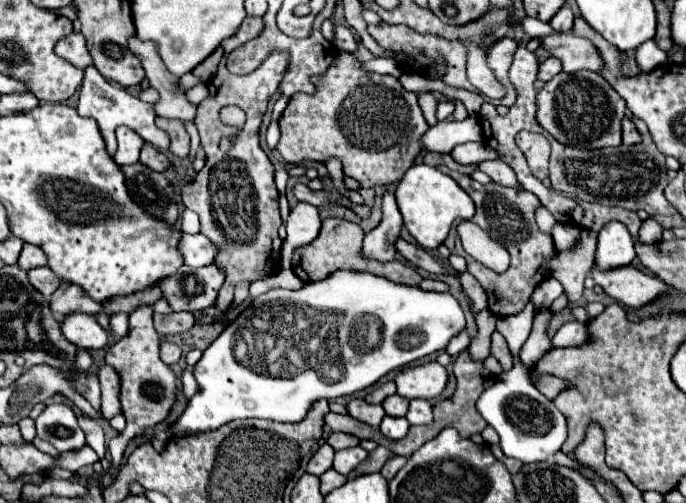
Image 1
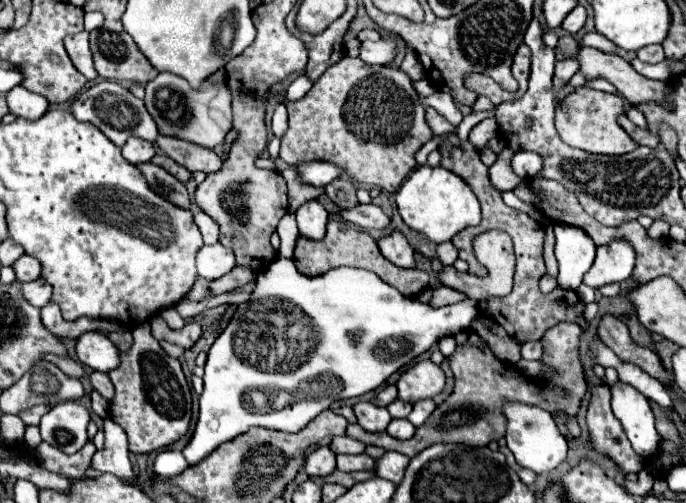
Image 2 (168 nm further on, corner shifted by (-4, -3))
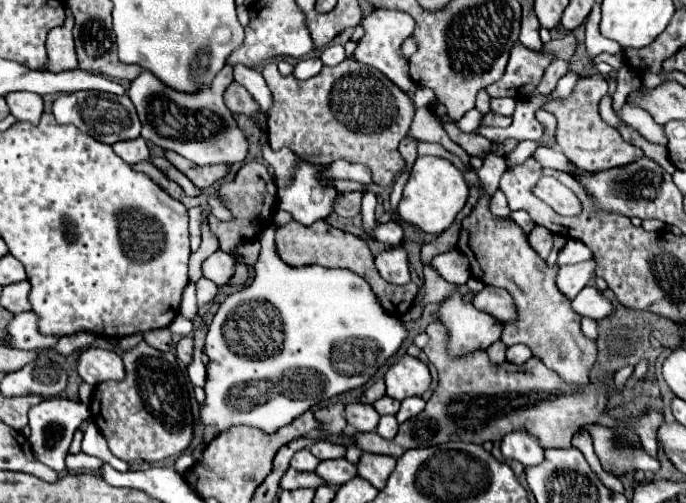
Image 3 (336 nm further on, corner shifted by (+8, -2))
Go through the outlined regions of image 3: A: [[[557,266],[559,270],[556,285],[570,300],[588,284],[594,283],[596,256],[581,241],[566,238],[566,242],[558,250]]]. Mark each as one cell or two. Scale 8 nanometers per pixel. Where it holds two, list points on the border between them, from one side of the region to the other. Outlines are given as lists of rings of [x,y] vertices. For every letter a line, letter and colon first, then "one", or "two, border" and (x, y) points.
A: two, border (593, 256), (579, 262), (562, 265), (559, 268)

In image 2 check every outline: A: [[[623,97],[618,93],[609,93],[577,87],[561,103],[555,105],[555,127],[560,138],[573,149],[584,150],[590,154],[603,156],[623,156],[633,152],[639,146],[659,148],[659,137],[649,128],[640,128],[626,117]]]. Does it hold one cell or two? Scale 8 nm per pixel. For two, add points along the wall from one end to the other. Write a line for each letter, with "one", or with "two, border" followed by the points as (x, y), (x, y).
A: two, border (623, 113), (616, 119), (617, 123), (639, 145)

